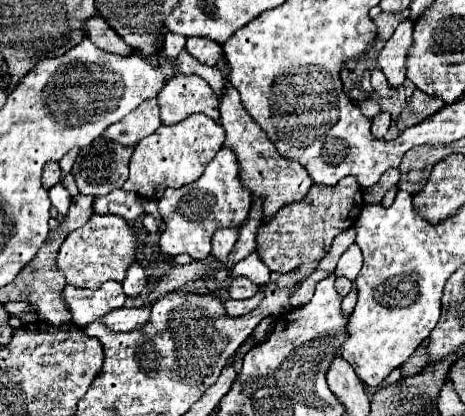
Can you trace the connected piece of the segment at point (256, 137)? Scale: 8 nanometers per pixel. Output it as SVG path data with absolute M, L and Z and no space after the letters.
M225 80L225 82L227 82L227 90L223 90L223 98L219 98L221 126L227 132L225 146L231 148L239 160L243 186L249 188L253 196L263 196L265 218L271 218L271 216L275 216L275 212L279 208L283 208L285 204L291 204L291 202L299 202L299 198L303 198L309 192L309 188L313 186L311 176L307 174L307 170L303 170L303 166L299 162L279 156L273 142L269 142L265 138L265 132L259 128L257 122L253 122L253 118L243 108L243 104L239 100L239 92L233 88L233 84L229 80Z

